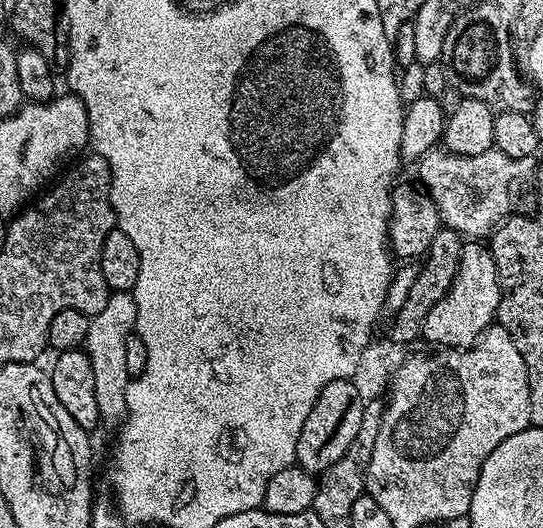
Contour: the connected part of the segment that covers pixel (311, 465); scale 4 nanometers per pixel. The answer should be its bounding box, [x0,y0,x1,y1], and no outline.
[294,378,364,476]

